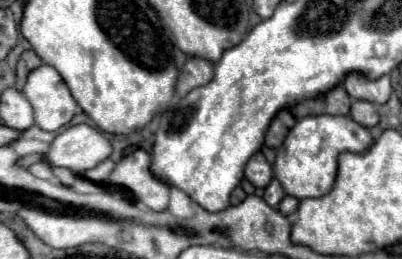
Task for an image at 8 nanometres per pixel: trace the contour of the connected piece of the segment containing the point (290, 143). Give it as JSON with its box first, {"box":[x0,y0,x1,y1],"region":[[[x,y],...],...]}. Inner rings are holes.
{"box":[274,116,374,198],"region":[[[306,116],[290,128],[284,144],[276,150],[274,176],[286,194],[302,198],[318,198],[332,190],[338,172],[338,156],[342,152],[364,152],[374,144],[370,130],[346,116]]]}

